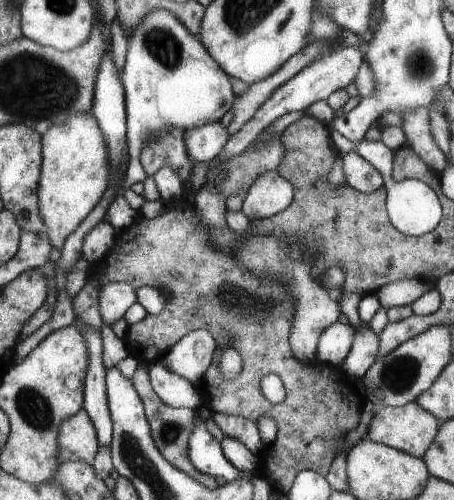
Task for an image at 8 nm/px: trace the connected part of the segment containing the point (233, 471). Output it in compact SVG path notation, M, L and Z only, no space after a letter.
M198 419L193 426L188 447L190 461L201 474L214 479L220 476L232 483L241 476L241 471L224 457L221 444L208 432L206 424L206 420Z

